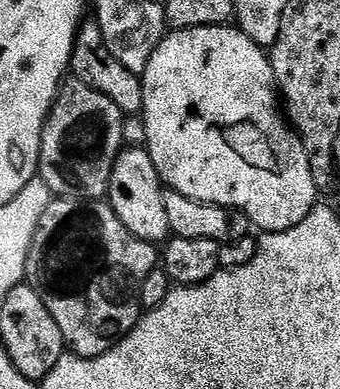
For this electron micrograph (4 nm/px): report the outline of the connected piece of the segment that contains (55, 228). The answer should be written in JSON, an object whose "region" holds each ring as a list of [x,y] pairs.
{"region":[[[59,197],[51,200],[44,215],[40,215],[40,223],[36,227],[34,242],[26,260],[26,281],[40,295],[40,299],[44,299],[48,311],[52,311],[52,319],[56,319],[56,324],[60,326],[60,335],[64,335],[67,350],[76,357],[99,357],[112,351],[112,347],[119,345],[138,326],[140,316],[138,288],[144,283],[144,279],[148,279],[150,272],[159,268],[159,265],[159,250],[149,241],[136,239],[136,235],[132,235],[132,231],[128,231],[128,227],[124,227],[124,223],[120,223],[120,219],[111,205],[102,201],[76,201],[72,197]]]}

